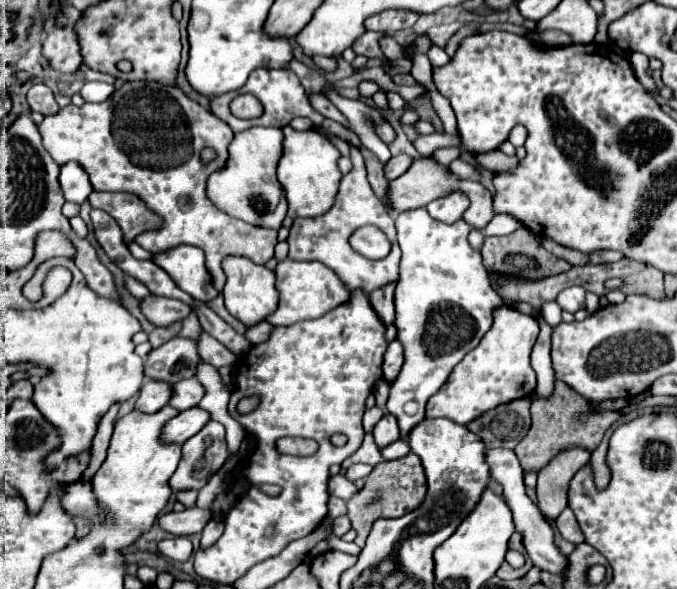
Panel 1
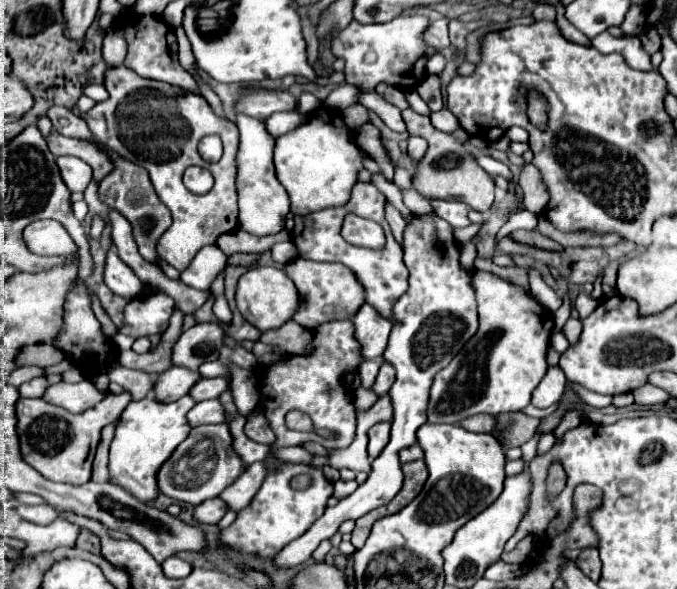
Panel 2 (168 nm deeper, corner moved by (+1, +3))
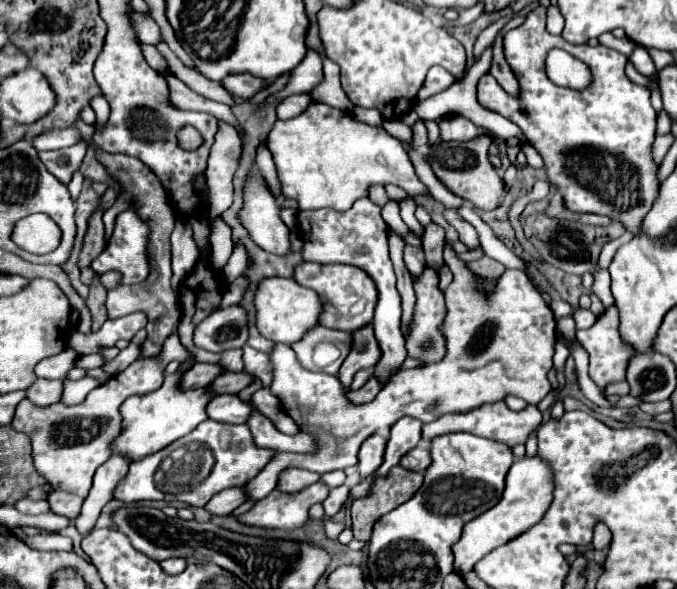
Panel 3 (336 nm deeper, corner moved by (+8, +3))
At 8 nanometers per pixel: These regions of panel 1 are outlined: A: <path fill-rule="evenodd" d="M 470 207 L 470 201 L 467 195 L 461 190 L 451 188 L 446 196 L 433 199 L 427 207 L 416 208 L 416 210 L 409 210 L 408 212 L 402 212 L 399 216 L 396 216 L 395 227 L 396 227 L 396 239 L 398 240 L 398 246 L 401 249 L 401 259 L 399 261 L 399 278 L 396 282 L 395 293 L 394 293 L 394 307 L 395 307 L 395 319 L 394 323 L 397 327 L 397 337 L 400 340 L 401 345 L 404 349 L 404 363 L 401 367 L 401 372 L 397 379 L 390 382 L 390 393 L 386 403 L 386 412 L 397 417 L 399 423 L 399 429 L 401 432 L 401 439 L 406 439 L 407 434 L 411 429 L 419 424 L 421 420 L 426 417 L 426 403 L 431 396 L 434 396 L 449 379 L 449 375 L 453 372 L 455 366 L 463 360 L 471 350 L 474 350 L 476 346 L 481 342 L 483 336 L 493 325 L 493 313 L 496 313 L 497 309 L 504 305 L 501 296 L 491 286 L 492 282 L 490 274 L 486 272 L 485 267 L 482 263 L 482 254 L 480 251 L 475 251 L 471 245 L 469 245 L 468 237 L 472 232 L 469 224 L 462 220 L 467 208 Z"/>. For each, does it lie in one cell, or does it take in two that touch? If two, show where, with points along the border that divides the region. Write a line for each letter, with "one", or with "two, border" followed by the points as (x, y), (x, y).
A: two, border (426, 207), (426, 211), (434, 219), (445, 223), (461, 219)

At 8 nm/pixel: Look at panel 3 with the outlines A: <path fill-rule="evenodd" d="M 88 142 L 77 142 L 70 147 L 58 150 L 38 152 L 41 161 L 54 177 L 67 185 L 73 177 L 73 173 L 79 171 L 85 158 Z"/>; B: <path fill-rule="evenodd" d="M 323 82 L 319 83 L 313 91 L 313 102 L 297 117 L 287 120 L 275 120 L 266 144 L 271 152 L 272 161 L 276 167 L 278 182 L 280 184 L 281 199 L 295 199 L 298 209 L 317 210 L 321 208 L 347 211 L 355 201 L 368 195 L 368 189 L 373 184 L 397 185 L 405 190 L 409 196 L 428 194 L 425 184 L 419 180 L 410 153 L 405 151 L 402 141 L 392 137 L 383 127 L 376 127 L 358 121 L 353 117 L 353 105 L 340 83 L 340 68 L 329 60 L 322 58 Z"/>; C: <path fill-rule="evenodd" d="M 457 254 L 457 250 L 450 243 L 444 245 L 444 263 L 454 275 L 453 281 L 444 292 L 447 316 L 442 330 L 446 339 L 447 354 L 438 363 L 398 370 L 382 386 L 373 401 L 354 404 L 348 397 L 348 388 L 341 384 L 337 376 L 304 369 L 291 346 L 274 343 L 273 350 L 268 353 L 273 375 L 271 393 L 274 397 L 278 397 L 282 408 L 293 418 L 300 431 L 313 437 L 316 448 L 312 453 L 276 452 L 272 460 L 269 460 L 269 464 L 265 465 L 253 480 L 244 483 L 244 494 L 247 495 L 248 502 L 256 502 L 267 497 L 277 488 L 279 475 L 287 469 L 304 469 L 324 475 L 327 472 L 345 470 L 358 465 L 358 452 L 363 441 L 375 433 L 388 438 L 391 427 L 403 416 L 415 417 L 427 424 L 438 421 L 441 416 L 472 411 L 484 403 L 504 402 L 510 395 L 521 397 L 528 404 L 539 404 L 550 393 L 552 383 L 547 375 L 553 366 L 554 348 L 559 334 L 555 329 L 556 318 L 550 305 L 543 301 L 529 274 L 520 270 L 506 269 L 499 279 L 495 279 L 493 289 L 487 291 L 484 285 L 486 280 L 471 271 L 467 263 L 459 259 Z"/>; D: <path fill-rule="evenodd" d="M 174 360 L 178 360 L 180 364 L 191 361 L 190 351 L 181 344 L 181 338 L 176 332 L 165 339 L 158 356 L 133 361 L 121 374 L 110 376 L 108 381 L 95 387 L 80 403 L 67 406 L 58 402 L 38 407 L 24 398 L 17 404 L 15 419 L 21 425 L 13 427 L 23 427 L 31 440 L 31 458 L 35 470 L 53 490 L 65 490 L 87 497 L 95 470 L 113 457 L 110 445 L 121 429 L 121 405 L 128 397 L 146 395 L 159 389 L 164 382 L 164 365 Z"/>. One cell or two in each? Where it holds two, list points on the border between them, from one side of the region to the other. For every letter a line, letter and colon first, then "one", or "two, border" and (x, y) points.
A: one
B: two, border (313, 102), (315, 100), (324, 102), (351, 113)
C: one
D: one

